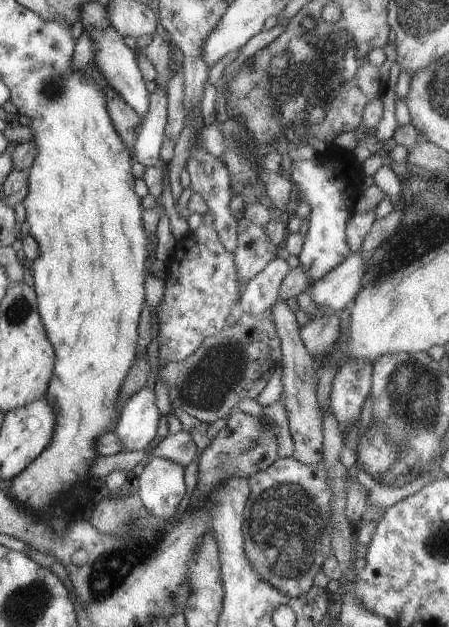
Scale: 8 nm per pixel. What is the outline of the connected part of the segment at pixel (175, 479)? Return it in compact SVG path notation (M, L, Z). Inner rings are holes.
M151 458L138 478L136 495L149 514L169 520L185 495L183 466L165 458Z

